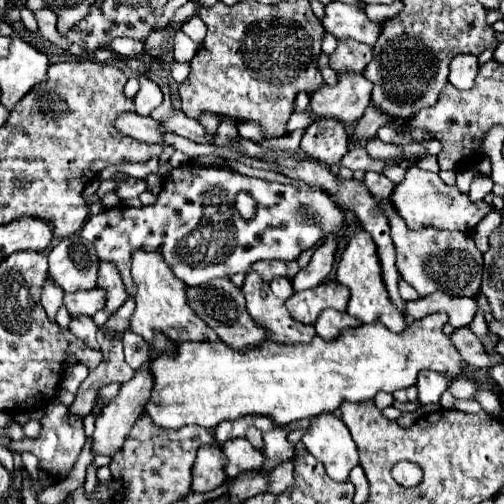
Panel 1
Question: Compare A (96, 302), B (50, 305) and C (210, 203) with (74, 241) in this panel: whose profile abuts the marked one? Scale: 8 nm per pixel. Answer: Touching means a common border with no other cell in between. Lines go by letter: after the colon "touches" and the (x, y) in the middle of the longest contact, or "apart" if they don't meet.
A: touches (80, 290)
B: touches (57, 285)
C: touches (90, 245)

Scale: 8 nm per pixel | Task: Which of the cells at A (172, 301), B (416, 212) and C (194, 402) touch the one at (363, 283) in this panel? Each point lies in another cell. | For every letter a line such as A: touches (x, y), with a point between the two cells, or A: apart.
A: apart
B: apart
C: touches (386, 326)

